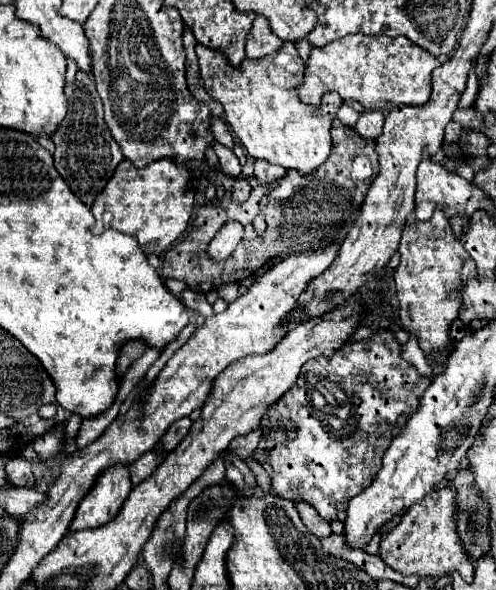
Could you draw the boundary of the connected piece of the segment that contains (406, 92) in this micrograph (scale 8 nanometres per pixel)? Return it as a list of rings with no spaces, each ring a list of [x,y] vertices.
[[[346,35],[334,43],[328,43],[324,47],[314,47],[310,53],[308,69],[304,73],[304,83],[298,87],[300,99],[310,105],[318,105],[322,95],[326,91],[336,91],[344,101],[354,99],[366,110],[391,111],[398,105],[424,105],[432,93],[430,87],[430,75],[440,65],[440,61],[412,43],[406,37],[370,37],[370,35]]]

